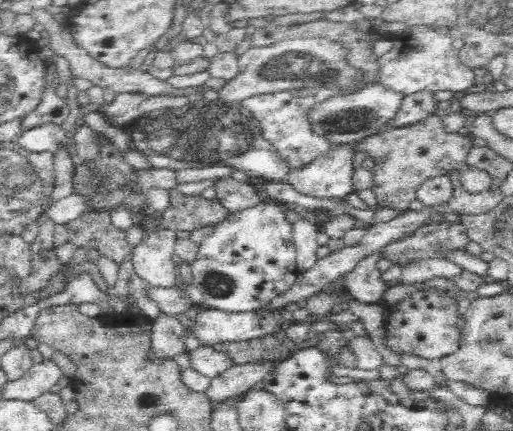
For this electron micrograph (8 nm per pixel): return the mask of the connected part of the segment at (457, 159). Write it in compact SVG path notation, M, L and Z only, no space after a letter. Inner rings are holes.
M433 114L401 129L381 131L359 140L357 151L365 151L375 159L372 191L381 208L405 211L416 199L416 189L428 177L446 174L450 169L466 166L467 152L473 147L465 132L445 133L442 119Z

